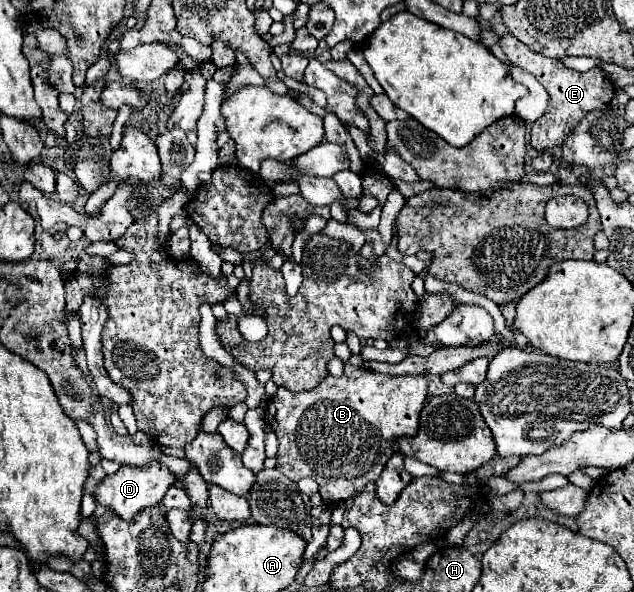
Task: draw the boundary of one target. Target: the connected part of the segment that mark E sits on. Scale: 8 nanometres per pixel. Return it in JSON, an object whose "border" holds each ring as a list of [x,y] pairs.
{"border":[[[505,34],[501,38],[501,48],[503,48],[503,52],[509,56],[509,60],[513,64],[517,64],[519,68],[531,72],[537,78],[537,82],[549,94],[549,102],[547,102],[545,114],[531,128],[531,146],[535,150],[547,150],[547,148],[553,148],[553,146],[561,146],[565,136],[569,134],[569,130],[589,110],[597,110],[601,106],[607,106],[611,102],[611,98],[615,96],[615,88],[613,88],[611,80],[601,70],[597,70],[597,68],[591,68],[587,72],[569,70],[559,60],[547,58],[543,54],[537,54],[537,52],[529,50],[525,44],[519,44],[511,34]]]}

